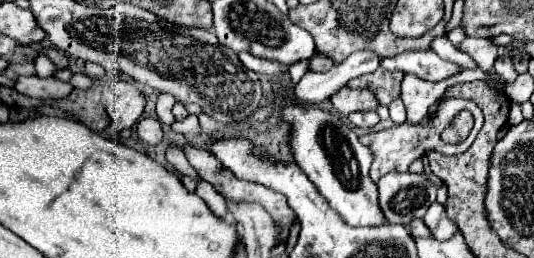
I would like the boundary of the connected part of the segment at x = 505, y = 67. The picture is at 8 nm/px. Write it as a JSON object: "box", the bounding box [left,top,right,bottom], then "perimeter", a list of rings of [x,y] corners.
{"box":[494,52,517,85],"perimeter":[[[498,52],[498,58],[494,64],[496,72],[505,79],[506,85],[512,84],[517,78],[514,77],[514,68],[512,63],[510,63],[512,59],[513,58],[502,58],[500,52]]]}

